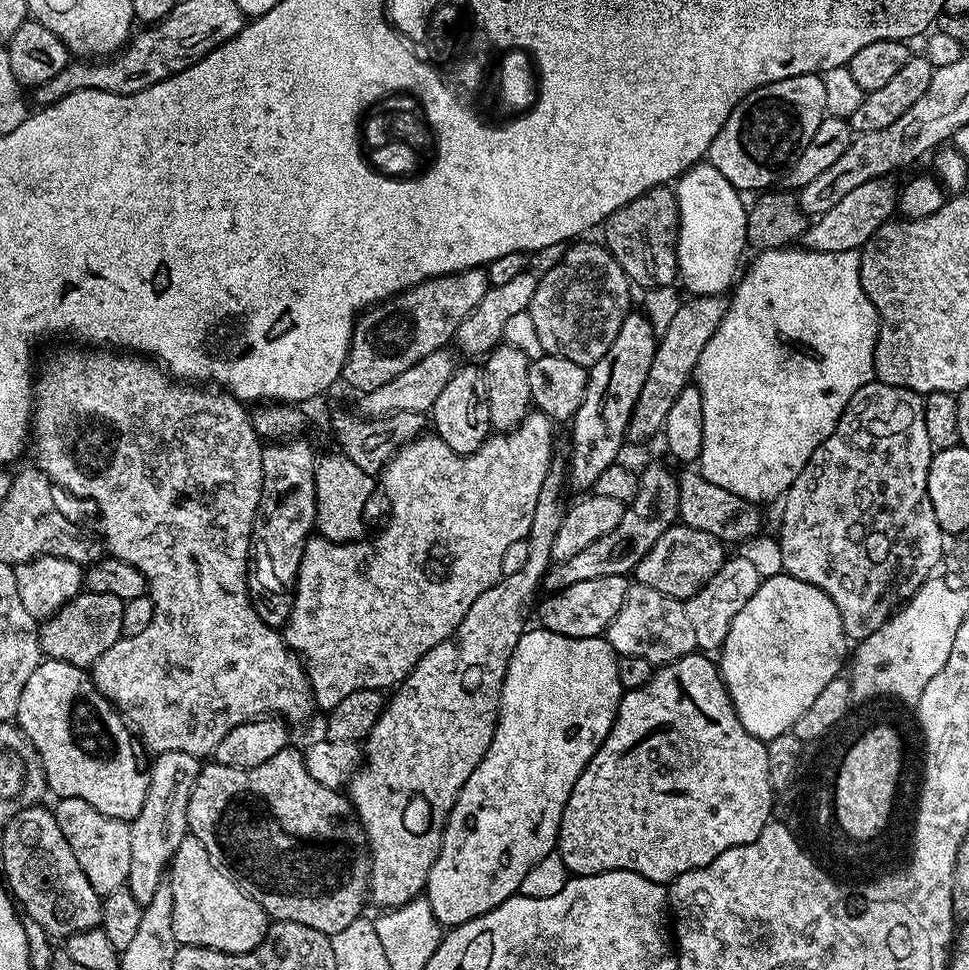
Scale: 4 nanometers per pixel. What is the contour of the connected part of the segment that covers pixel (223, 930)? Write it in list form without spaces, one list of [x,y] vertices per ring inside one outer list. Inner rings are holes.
[[[194,835],[182,838],[178,850],[172,856],[170,865],[170,880],[172,876],[172,924],[170,931],[174,934],[180,946],[191,946],[193,948],[213,948],[219,952],[249,952],[262,943],[264,937],[270,931],[270,919],[265,905],[258,903],[256,899],[249,896],[236,877],[223,867],[217,866],[210,859],[206,846],[198,842]]]

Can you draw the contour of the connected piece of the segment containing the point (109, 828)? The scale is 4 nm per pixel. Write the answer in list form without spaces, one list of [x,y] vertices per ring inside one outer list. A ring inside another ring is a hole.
[[[59,797],[55,801],[54,815],[58,822],[58,830],[70,842],[70,850],[74,850],[74,858],[82,866],[85,883],[98,894],[97,897],[109,896],[114,890],[127,883],[130,870],[130,828],[131,825],[120,819],[110,819],[94,810],[82,798]]]

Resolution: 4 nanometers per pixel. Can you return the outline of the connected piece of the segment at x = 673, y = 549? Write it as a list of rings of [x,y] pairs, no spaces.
[[[677,522],[661,532],[658,542],[654,542],[654,546],[650,546],[648,553],[638,562],[634,570],[635,583],[654,586],[654,590],[662,590],[662,594],[686,602],[702,585],[710,582],[714,574],[718,574],[726,559],[724,549],[726,544],[714,534]]]

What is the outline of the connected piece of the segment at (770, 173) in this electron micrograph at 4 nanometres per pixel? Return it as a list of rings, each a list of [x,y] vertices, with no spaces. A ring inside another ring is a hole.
[[[820,74],[791,76],[753,90],[750,95],[738,102],[738,106],[734,106],[730,118],[726,118],[722,130],[718,130],[714,142],[708,148],[707,163],[717,168],[726,177],[726,182],[740,189],[741,193],[749,194],[748,192],[752,191],[755,193],[757,190],[771,189],[775,185],[772,183],[775,180],[777,183],[778,180],[776,164],[782,163],[784,159],[787,161],[801,145],[811,142],[814,130],[818,130],[818,126],[825,118],[826,89],[822,86],[823,81],[824,77]]]

